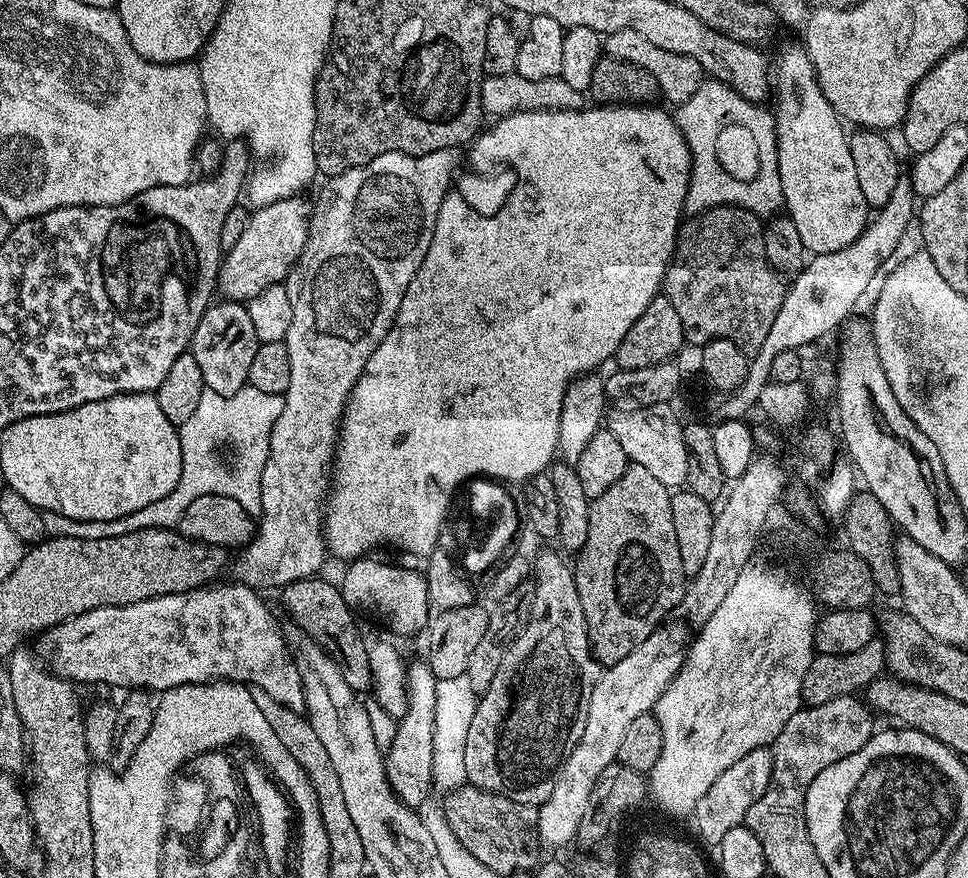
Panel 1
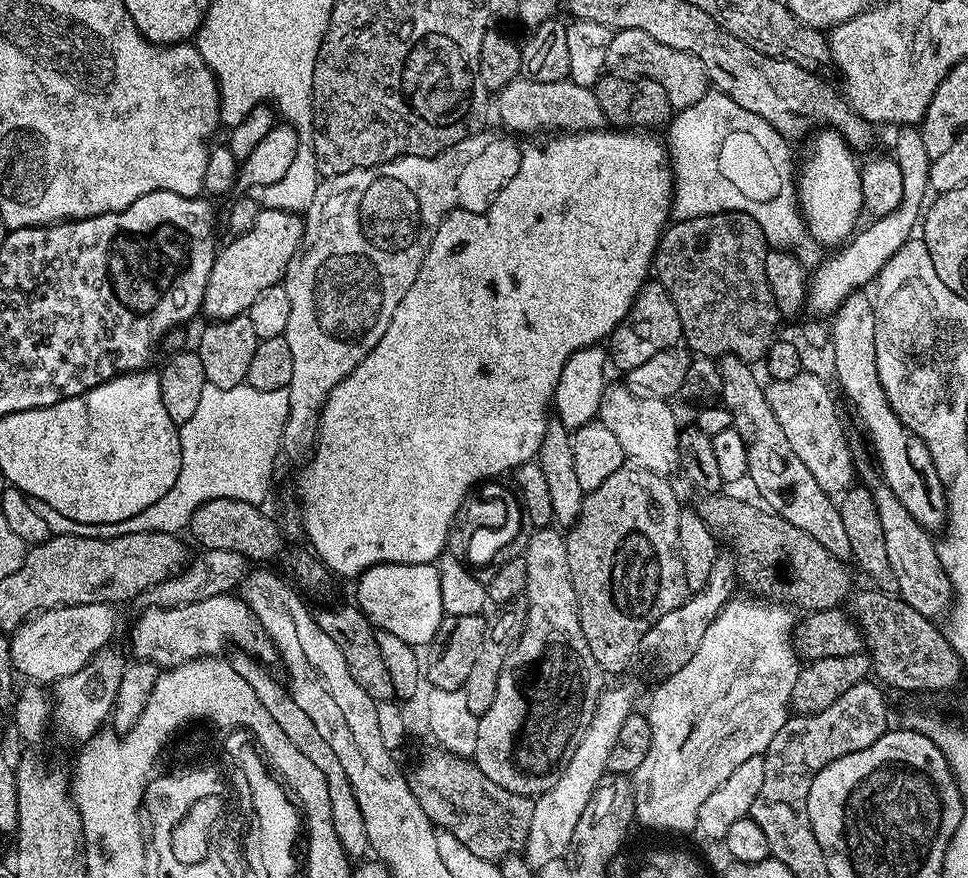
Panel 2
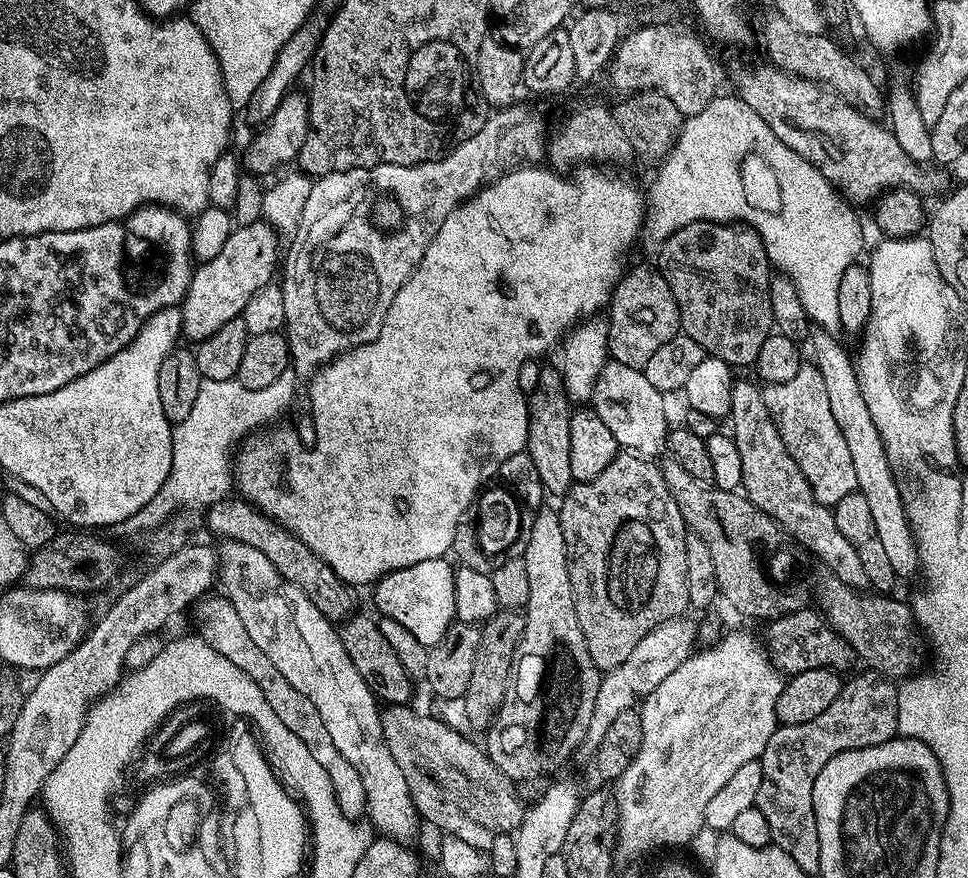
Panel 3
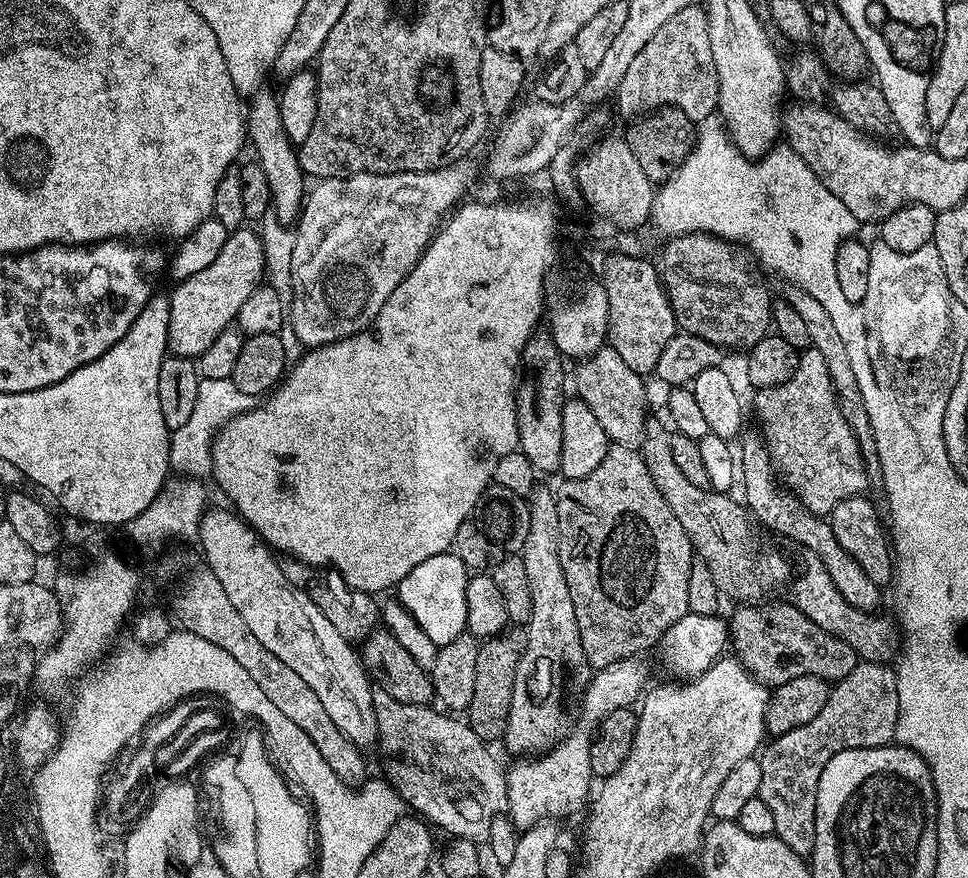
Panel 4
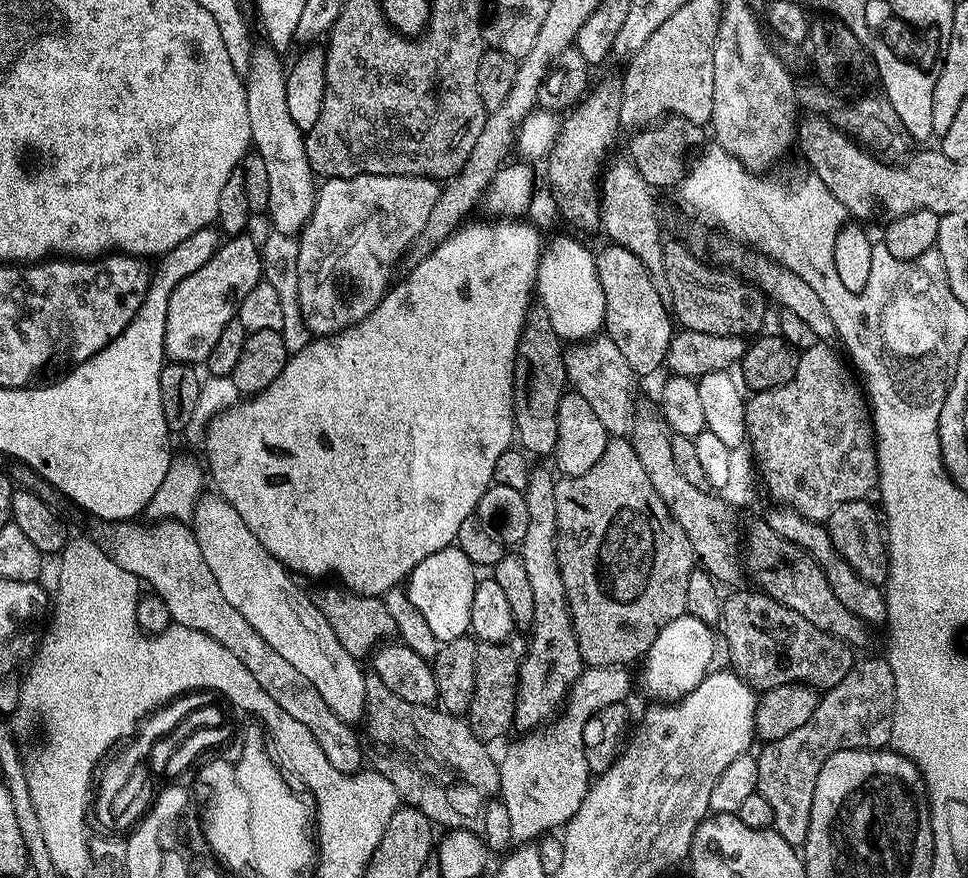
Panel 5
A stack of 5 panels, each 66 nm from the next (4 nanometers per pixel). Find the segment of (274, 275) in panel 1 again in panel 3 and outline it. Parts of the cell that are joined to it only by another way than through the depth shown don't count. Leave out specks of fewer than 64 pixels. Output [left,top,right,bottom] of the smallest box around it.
[179,218,282,342]

